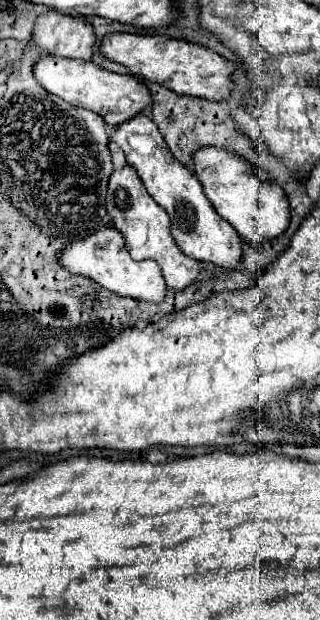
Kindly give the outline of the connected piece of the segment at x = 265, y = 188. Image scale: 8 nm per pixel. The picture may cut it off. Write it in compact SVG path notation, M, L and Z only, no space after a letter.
M204 147L198 151L198 155L194 155L192 173L200 181L204 195L216 213L228 221L246 243L258 247L286 231L290 223L290 209L284 191L272 179L264 179L252 173L252 165L242 157L218 147Z

